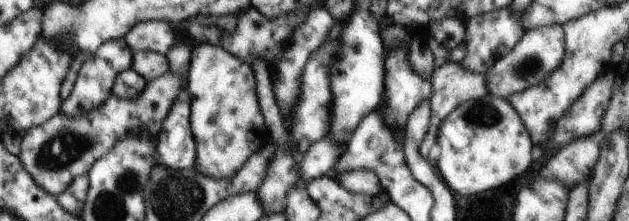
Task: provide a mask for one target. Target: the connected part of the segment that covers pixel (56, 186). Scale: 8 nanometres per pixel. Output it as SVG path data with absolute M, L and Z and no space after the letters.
M166 72L156 80L146 81L143 93L137 99L116 97L114 94L90 113L71 117L60 112L46 124L29 129L21 143L19 159L27 165L27 173L39 181L39 186L51 195L59 195L70 188L71 181L90 173L94 164L102 160L116 145L127 137L143 134L157 146L159 131L170 115L178 97L187 90L188 75Z

